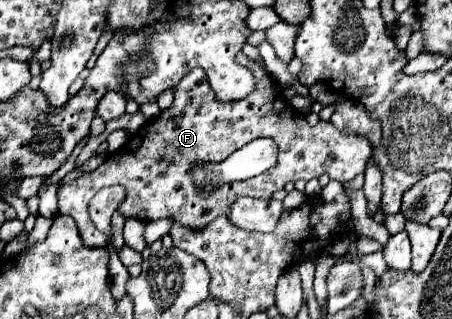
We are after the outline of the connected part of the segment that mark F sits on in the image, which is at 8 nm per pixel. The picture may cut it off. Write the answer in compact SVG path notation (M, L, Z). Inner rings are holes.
M242 53L242 65L246 65L256 79L256 87L248 97L228 103L218 101L204 69L194 67L174 87L174 105L168 111L162 111L154 123L148 121L148 125L132 135L122 151L110 155L96 171L84 173L58 189L60 215L74 217L82 241L88 247L106 245L106 235L100 233L92 221L88 221L86 207L94 193L108 185L122 185L126 189L126 197L120 209L124 217L134 217L140 221L156 221L164 217L200 229L206 227L208 221L220 215L228 215L230 205L238 197L250 195L270 199L276 191L284 189L286 183L294 183L298 179L310 181L328 173L330 179L346 183L364 173L364 167L372 155L368 139L358 135L340 135L340 131L330 121L318 121L316 127L310 127L304 115L294 115L290 105L282 99L282 91L278 95L278 83L260 63L250 61ZM258 137L270 137L278 145L278 163L270 171L264 171L262 175L246 181L226 183L208 197L196 197L196 185L192 183L190 167L196 163L220 163L224 157Z

